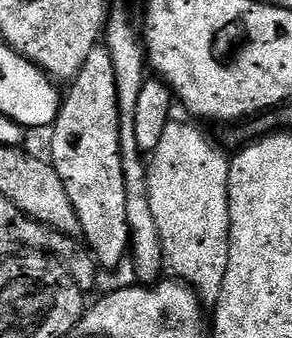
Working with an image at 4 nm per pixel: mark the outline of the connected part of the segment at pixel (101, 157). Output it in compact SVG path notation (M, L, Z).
M104 46L94 48L84 66L80 66L80 74L69 81L67 88L70 89L61 97L58 116L49 133L49 155L56 174L60 174L60 182L64 182L64 190L68 190L68 198L72 198L82 227L81 239L97 267L114 268L125 256L127 259L131 231L122 169L116 76L110 52Z

